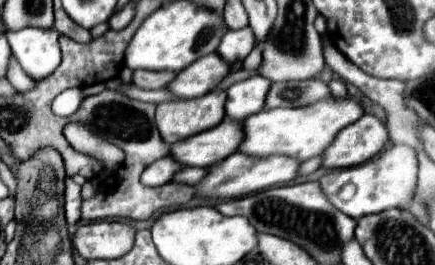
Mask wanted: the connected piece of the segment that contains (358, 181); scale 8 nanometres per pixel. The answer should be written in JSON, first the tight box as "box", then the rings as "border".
{"box":[319,145,417,219],"border":[[[391,145],[377,159],[371,159],[363,165],[349,169],[333,169],[325,173],[319,183],[323,185],[323,193],[327,199],[345,215],[353,219],[383,213],[387,209],[407,209],[417,191],[417,151],[409,145]]]}

